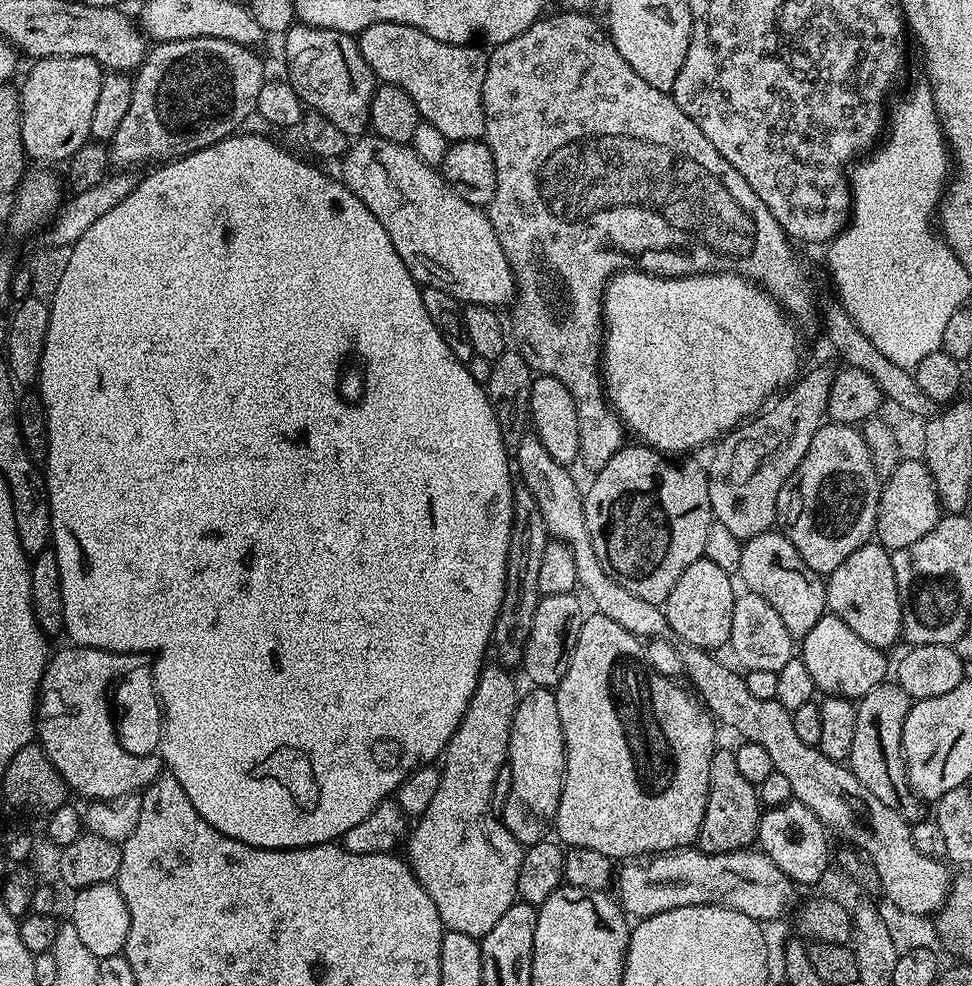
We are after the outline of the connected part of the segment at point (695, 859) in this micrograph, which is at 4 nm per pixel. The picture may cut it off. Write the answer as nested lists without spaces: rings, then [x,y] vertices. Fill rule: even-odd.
[[[699,847],[677,848],[675,852],[657,852],[651,856],[633,856],[623,861],[614,876],[614,896],[629,917],[642,921],[666,910],[682,906],[722,906],[738,910],[757,922],[776,920],[784,916],[796,904],[798,886],[770,858],[759,850],[741,850],[739,852],[701,852]]]

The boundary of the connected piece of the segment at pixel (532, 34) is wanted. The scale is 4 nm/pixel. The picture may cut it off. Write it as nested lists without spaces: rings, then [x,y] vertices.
[[[557,11],[557,16],[541,15],[540,19],[535,20],[525,32],[518,34],[518,38],[510,38],[510,42],[502,42],[495,45],[487,53],[488,65],[486,66],[486,78],[482,82],[482,106],[484,107],[484,135],[482,137],[487,144],[490,154],[494,154],[494,170],[496,171],[496,189],[494,190],[494,198],[486,206],[488,221],[490,226],[494,226],[494,234],[498,234],[498,242],[502,244],[502,250],[506,254],[508,263],[512,266],[512,276],[516,280],[516,295],[514,303],[511,305],[512,324],[510,320],[510,332],[513,337],[516,336],[524,345],[519,345],[520,351],[526,358],[526,362],[532,367],[533,373],[549,376],[550,378],[558,378],[562,382],[562,386],[566,386],[566,390],[570,390],[570,396],[574,398],[574,406],[578,410],[578,438],[580,439],[580,455],[579,459],[584,460],[584,464],[591,470],[599,470],[602,466],[606,466],[606,462],[610,462],[610,458],[618,451],[625,447],[626,429],[620,422],[620,417],[612,411],[611,407],[606,403],[604,394],[604,382],[602,379],[602,341],[604,338],[604,289],[607,288],[609,280],[616,275],[617,272],[625,271],[625,269],[636,269],[642,272],[651,272],[654,276],[695,276],[702,272],[736,272],[739,276],[744,276],[747,280],[752,280],[755,284],[760,285],[772,295],[776,301],[781,304],[784,311],[793,318],[799,316],[808,316],[815,310],[816,304],[812,301],[812,284],[808,281],[808,276],[804,273],[804,268],[800,265],[800,260],[796,257],[796,252],[793,241],[790,239],[783,226],[774,218],[774,214],[770,214],[770,210],[762,202],[762,198],[758,198],[758,194],[754,194],[754,190],[750,190],[750,182],[746,182],[746,178],[742,178],[742,174],[738,174],[738,170],[734,170],[734,166],[730,166],[730,162],[726,162],[726,158],[722,158],[722,154],[718,154],[718,150],[714,150],[714,146],[710,142],[710,138],[706,138],[706,134],[702,134],[702,130],[684,111],[678,106],[678,102],[669,93],[662,90],[654,90],[654,86],[650,86],[650,82],[646,82],[639,76],[636,71],[630,66],[630,62],[626,62],[626,58],[622,58],[622,54],[618,54],[618,46],[614,46],[614,42],[610,39],[605,25],[601,23],[595,16],[583,16],[577,12]]]

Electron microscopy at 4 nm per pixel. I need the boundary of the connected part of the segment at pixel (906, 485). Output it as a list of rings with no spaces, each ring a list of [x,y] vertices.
[[[901,459],[894,474],[890,474],[890,478],[883,481],[880,490],[875,539],[889,550],[911,546],[913,542],[918,542],[918,538],[923,538],[925,534],[930,534],[930,530],[934,530],[941,515],[940,499],[930,478],[930,470],[924,465],[923,459]]]

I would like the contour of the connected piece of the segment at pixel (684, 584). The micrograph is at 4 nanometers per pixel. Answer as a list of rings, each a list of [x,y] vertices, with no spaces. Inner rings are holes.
[[[701,558],[686,566],[682,578],[674,582],[674,590],[670,590],[670,598],[662,607],[668,616],[669,629],[676,632],[679,639],[705,650],[717,650],[728,644],[738,592],[732,589],[732,580],[727,570],[708,559]]]

